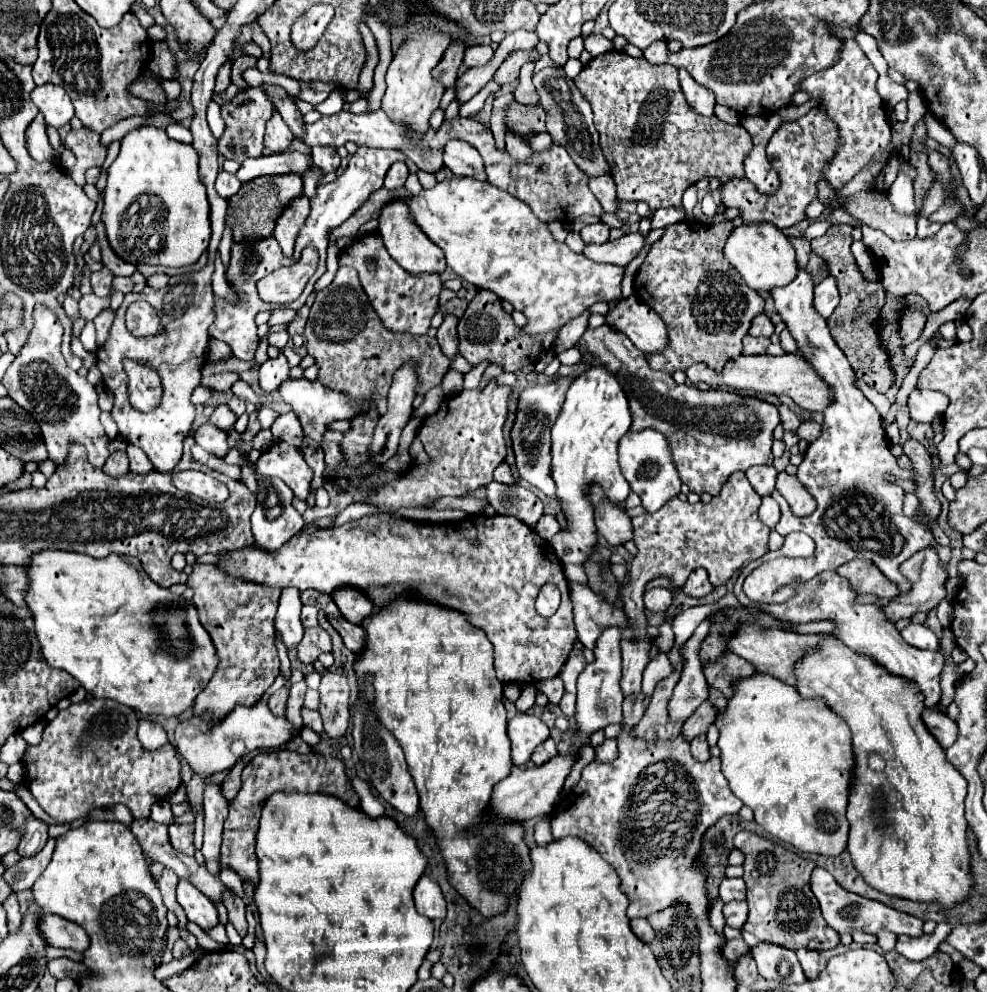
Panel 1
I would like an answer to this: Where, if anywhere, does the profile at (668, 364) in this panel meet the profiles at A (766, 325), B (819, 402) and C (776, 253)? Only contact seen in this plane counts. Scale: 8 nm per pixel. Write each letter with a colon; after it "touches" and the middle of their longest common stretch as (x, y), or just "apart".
A: touches (753, 319)
B: touches (711, 368)
C: touches (735, 267)

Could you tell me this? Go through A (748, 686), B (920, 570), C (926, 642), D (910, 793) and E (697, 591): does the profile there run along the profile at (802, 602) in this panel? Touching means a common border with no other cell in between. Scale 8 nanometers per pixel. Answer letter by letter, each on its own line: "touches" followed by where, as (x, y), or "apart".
A: apart
B: touches (886, 617)
C: touches (915, 646)
D: touches (880, 667)
E: apart

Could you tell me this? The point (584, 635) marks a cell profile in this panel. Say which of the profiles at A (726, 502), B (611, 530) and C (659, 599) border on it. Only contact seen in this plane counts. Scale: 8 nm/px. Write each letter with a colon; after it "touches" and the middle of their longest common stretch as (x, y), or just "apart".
A: touches (625, 619)
B: apart
C: apart

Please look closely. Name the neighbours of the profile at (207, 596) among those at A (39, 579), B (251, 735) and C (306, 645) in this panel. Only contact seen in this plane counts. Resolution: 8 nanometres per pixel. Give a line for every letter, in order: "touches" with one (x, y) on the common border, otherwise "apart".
A: touches (213, 646)
B: touches (236, 706)
C: apart

